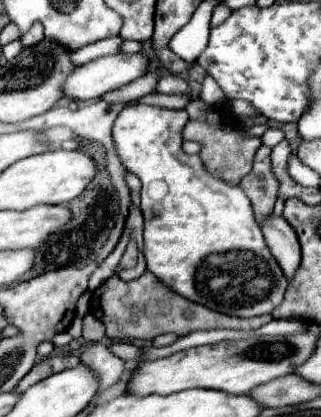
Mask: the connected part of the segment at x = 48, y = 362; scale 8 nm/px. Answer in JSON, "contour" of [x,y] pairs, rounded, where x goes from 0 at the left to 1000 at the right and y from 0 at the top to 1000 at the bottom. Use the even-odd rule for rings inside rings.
{"contour":[[[174,854],[174,859],[137,859],[131,868],[118,868],[93,897],[81,897],[62,921],[50,926],[50,940],[81,940],[81,930],[106,926],[112,916],[174,897],[174,892],[193,892],[193,887],[212,887],[212,882],[231,882],[237,873],[249,868],[249,859],[237,854]]]}

